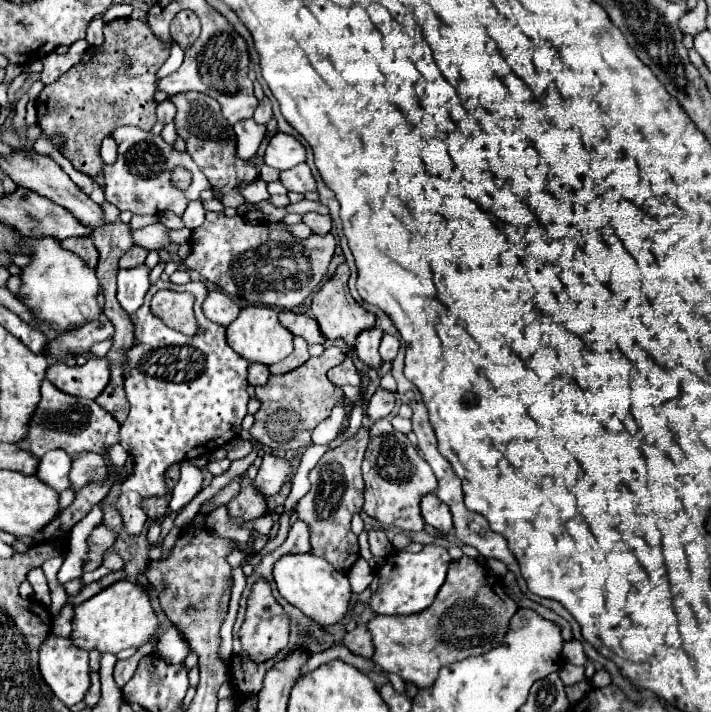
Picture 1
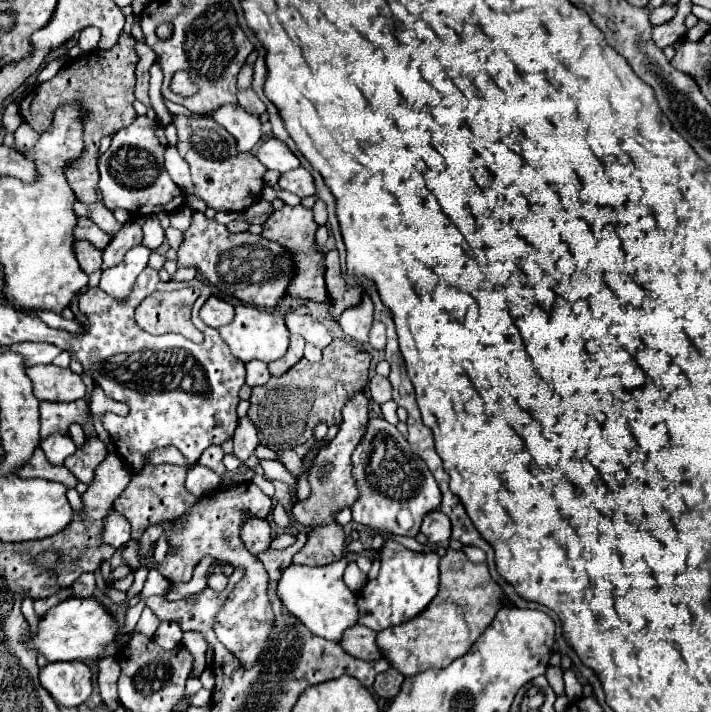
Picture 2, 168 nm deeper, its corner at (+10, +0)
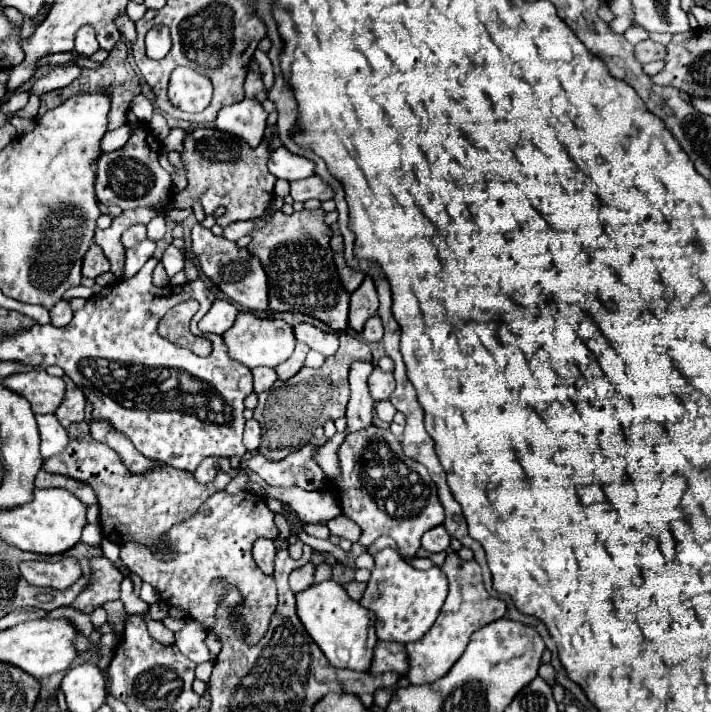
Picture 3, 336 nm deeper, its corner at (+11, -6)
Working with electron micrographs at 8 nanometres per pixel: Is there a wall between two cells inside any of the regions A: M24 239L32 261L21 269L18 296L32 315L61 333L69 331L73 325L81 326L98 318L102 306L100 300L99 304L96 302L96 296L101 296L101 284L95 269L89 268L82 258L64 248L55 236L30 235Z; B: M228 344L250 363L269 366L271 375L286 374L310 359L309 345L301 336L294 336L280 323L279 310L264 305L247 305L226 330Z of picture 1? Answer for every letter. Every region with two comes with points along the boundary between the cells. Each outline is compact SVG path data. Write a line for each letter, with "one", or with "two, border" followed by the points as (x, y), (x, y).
A: one
B: two, border (295, 336), (292, 339), (292, 351), (281, 360), (269, 366)

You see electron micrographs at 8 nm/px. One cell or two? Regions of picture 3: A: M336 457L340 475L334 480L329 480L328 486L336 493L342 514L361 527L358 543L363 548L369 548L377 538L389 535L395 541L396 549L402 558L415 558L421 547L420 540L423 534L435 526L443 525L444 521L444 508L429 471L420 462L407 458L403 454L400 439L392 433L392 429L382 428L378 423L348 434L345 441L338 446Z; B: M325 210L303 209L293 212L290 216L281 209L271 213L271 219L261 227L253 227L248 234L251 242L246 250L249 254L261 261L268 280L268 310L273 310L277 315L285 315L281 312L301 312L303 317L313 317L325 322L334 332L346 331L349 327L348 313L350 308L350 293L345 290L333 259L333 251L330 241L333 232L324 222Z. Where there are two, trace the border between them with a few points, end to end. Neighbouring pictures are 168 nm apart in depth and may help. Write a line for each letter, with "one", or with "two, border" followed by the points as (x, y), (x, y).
A: one
B: one

